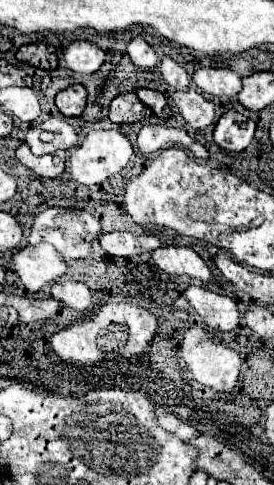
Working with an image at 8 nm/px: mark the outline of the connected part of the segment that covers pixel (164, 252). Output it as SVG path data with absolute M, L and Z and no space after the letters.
M160 247L152 251L152 259L168 275L188 275L202 283L212 279L212 271L206 261L190 247Z

